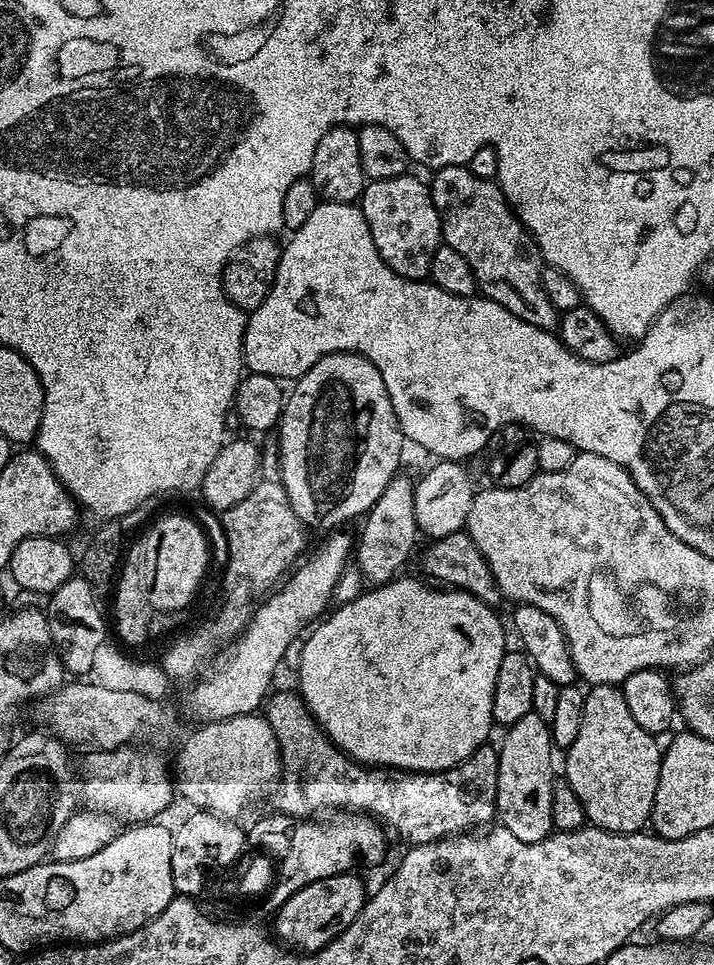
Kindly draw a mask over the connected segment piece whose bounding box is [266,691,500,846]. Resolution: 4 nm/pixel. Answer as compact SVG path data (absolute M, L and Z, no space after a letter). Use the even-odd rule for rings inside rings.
M292 691L274 696L267 701L266 719L276 729L280 743L282 775L276 804L283 815L308 818L323 813L323 808L362 812L380 821L389 833L397 832L408 846L480 830L497 819L500 753L493 745L491 748L491 743L485 742L467 760L441 772L402 772L399 768L365 766L333 744L299 694Z

